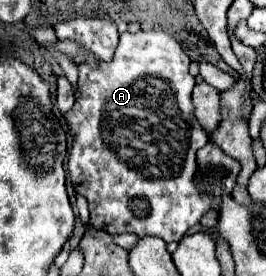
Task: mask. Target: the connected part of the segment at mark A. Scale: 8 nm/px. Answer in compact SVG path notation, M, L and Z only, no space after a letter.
M153 30L153 32L137 32L137 34L129 34L123 32L119 36L119 44L115 50L115 56L111 62L99 62L97 68L87 68L87 66L79 66L79 82L77 82L77 100L73 104L73 108L65 114L67 126L73 134L73 148L69 152L69 174L71 174L71 182L75 186L75 192L85 196L89 202L89 224L97 230L105 230L107 234L115 236L115 234L125 234L125 232L133 232L139 238L145 236L157 236L165 242L179 242L183 238L183 234L199 222L199 218L211 210L211 196L201 196L193 184L193 174L195 174L195 152L199 148L203 148L209 140L207 140L207 132L203 132L203 126L197 122L195 118L195 108L191 104L191 92L195 86L195 78L189 76L189 56L183 52L181 44L177 40L173 40L167 32L163 30Z

